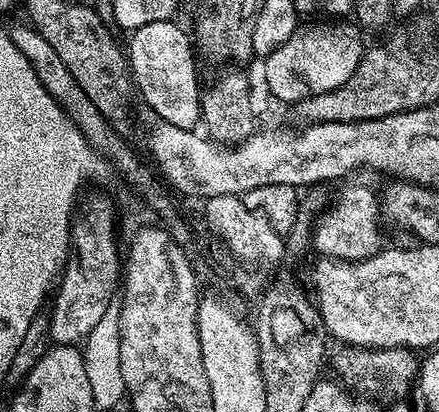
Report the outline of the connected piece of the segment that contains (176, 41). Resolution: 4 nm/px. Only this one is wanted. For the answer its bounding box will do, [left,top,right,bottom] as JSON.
[126,20,202,130]

